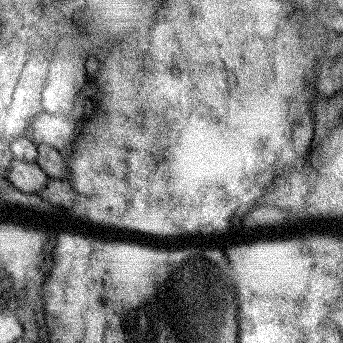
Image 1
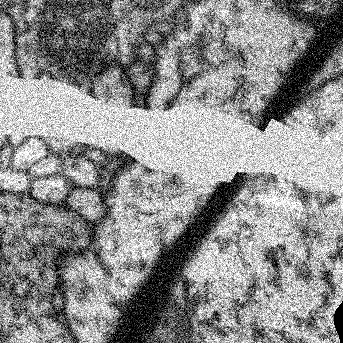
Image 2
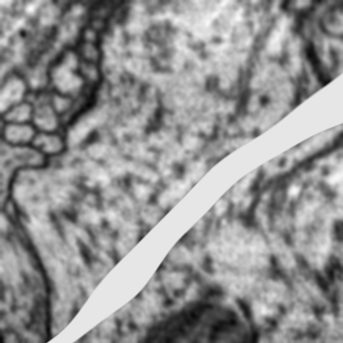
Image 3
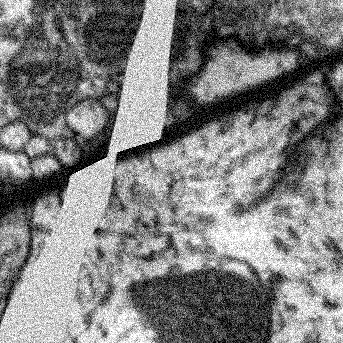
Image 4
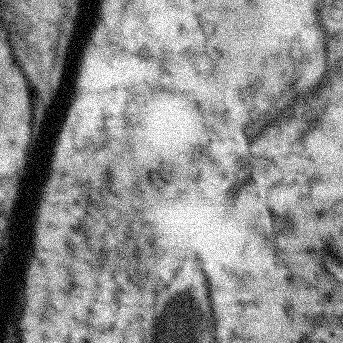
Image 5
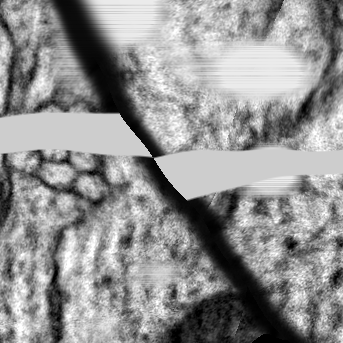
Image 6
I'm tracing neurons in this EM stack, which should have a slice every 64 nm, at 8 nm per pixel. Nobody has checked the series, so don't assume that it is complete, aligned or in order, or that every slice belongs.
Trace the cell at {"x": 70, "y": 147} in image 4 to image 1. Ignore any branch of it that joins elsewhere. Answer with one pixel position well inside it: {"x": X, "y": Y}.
{"x": 51, "y": 161}

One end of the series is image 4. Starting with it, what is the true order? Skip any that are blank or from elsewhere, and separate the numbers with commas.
4, 2, 3, 6, 1, 5

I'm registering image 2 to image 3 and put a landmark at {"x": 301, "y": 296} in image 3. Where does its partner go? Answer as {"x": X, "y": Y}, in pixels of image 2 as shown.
{"x": 243, "y": 256}

